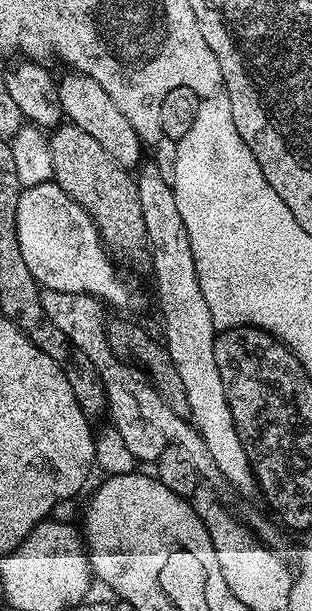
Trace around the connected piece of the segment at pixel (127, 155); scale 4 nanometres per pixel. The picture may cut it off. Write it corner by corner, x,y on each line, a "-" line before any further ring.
74,70
68,71
66,74
68,76
60,75
57,80
59,101
63,107
64,117
81,130
85,130
85,134
97,138
97,142
101,142
101,146
105,146
105,150
109,150
111,157
120,166
128,170
134,169
140,163
139,155
145,151
145,148
133,130
129,118
125,118
125,114
121,114
117,102
113,102
113,98
109,98
109,94
105,94
105,90
101,90
101,86
97,86
97,82
93,82
93,78

